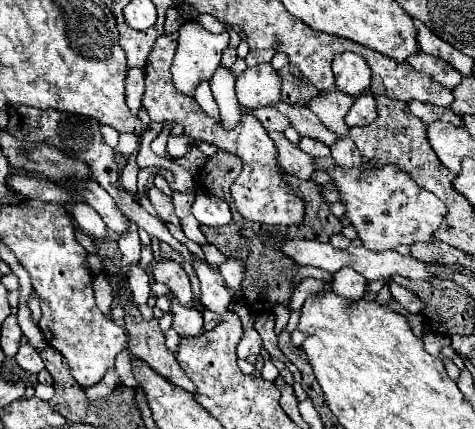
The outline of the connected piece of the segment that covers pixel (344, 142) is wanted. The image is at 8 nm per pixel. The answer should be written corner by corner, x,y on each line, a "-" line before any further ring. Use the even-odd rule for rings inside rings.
342,137
332,145
332,159
340,167
362,167
364,157
350,137

